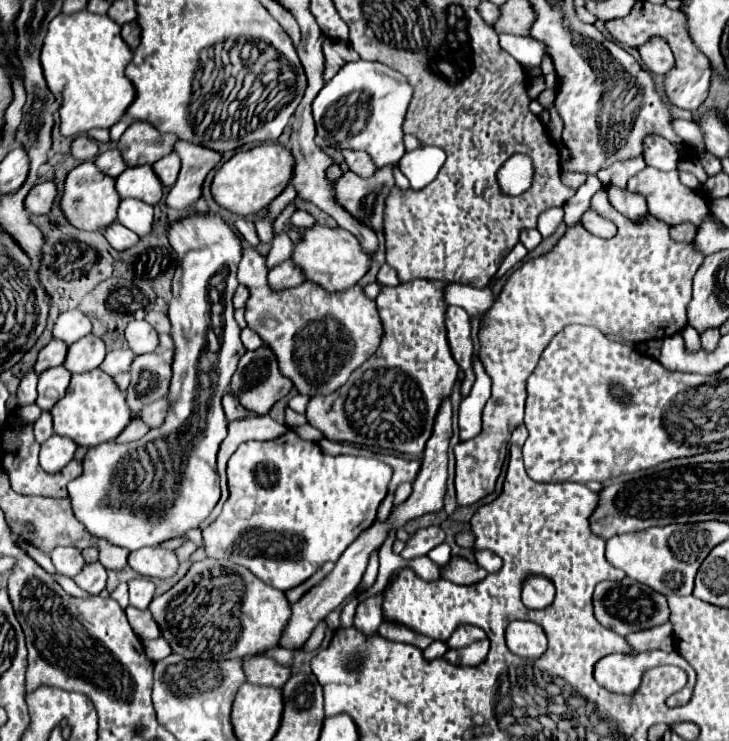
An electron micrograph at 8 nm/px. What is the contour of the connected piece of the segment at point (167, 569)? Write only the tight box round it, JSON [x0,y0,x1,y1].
[130,546,178,578]

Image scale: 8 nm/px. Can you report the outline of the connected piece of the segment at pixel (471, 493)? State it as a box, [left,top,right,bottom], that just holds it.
[454,190,704,506]

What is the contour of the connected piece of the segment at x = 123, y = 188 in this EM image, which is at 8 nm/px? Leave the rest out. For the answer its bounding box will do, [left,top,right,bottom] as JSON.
[116,166,164,204]

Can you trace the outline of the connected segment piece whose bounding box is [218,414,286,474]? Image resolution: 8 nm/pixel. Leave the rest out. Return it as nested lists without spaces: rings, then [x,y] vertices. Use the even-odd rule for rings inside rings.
[[[252,416],[246,420],[234,420],[228,426],[228,436],[218,452],[218,474],[224,474],[224,466],[228,458],[238,450],[240,444],[248,440],[274,440],[286,432],[286,424],[274,422],[266,416]]]

